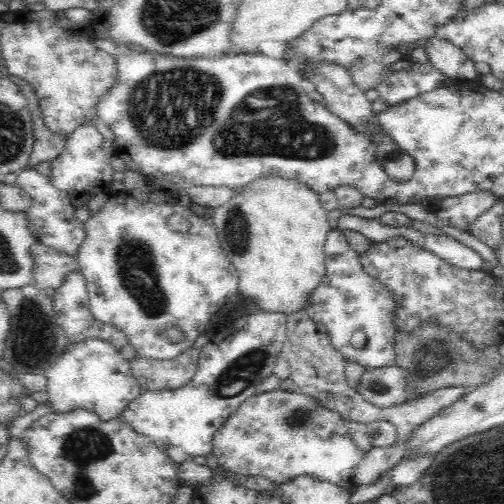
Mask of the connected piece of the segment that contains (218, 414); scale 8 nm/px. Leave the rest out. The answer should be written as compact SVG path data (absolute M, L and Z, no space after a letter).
M258 308L248 316L237 317L232 324L221 328L220 334L216 334L204 350L200 350L196 375L188 385L160 392L143 392L128 404L122 417L136 432L148 437L158 449L166 452L179 465L192 462L198 456L210 455L216 432L245 400L256 395L258 384L273 374L287 336L287 316L282 312L267 312Z

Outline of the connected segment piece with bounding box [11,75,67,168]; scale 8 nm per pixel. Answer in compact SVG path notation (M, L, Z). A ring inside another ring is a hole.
M12 75L11 80L24 92L27 107L32 116L34 142L29 163L29 168L32 168L39 162L51 161L53 158L58 157L64 150L67 136L60 131L54 132L46 127L46 121L44 121L43 113L40 110L36 91L32 90L32 86L22 78L14 75Z

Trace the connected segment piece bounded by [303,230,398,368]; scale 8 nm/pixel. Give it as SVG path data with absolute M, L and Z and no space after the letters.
M331 230L325 240L323 250L325 260L325 275L321 283L308 296L308 304L303 312L306 312L315 322L323 324L328 330L331 344L348 362L356 362L364 368L384 368L394 365L395 344L398 339L394 329L394 300L391 292L383 288L379 280L367 275L362 268L359 253L357 253L347 240L342 236L341 231Z

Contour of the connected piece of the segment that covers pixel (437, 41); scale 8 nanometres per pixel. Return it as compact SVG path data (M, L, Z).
M436 36L427 40L424 46L431 64L446 79L462 78L476 80L479 76L473 63L457 46Z

